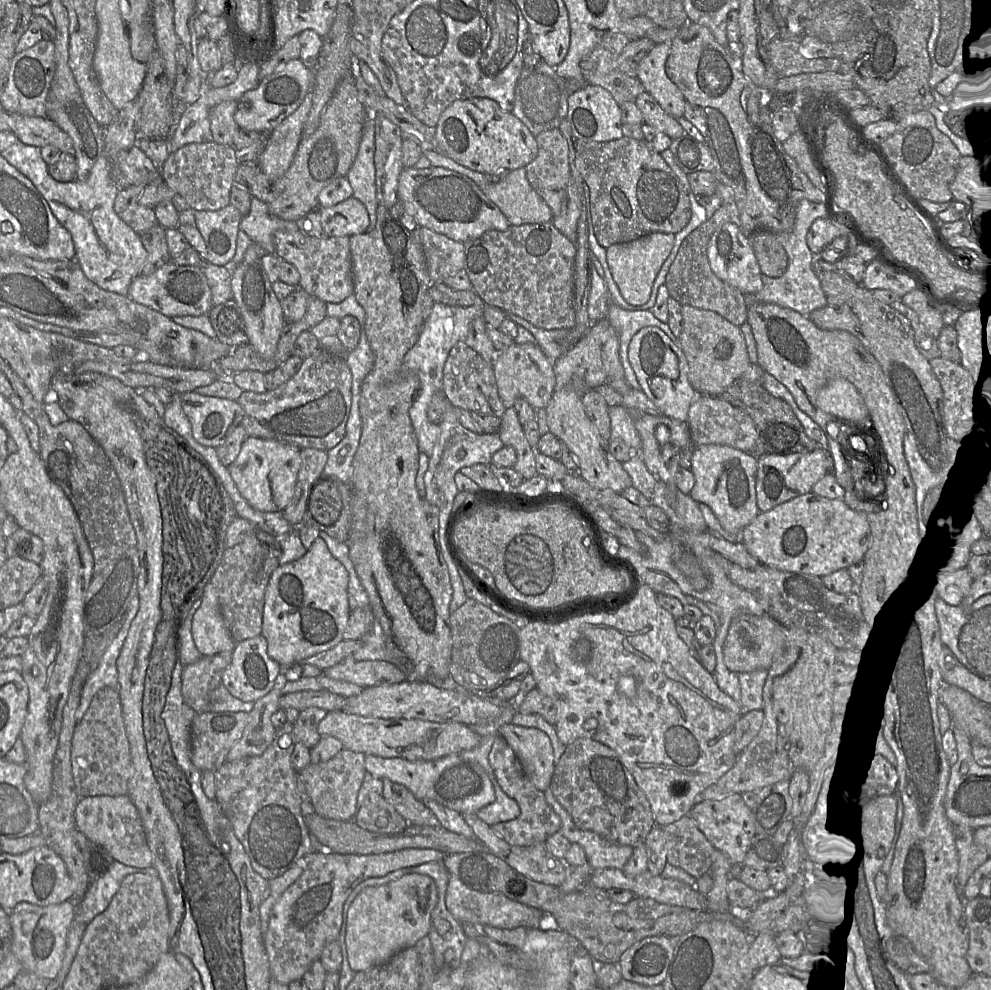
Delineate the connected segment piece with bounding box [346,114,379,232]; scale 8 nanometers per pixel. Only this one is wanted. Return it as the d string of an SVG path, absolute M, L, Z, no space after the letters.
M369 114L362 128L362 135L357 155L346 175L353 189L352 196L360 200L367 209L370 223L366 229L366 232L371 232L375 228L376 209L379 205L376 196L374 153L375 153L375 127L373 122L373 116L372 114Z

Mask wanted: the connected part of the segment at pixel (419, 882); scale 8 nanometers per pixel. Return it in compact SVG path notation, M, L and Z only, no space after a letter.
M406 874L399 879L380 886L363 889L353 900L347 911L345 946L350 968L355 972L365 971L387 963L396 953L414 947L417 941L429 934L431 913L438 901L434 880L423 874Z

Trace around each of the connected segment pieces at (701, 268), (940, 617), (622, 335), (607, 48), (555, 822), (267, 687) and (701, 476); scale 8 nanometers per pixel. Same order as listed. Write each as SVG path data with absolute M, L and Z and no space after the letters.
M721 206L711 218L691 232L683 240L664 284L670 297L677 300L681 305L714 311L740 327L747 322L748 297L713 273L707 255L712 235L718 227L727 222L731 222L729 210L726 206Z
M935 601L934 615L940 630L940 639L945 647L950 649L958 661L970 671L974 672L966 656L959 648L959 636L962 627L968 619L967 611L962 605L947 606Z
M610 304L606 317L619 336L619 356L624 368L625 378L631 388L641 390L628 358L628 348L633 336L647 326L659 327L673 343L679 345L678 338L673 334L667 323L657 319L651 310L629 311Z
M608 32L580 62L585 82L606 89L618 105L635 101L645 91L637 77L624 74L617 65L617 59L629 40L621 32Z
M499 734L494 738L489 753L489 763L502 790L520 807L520 814L517 818L491 825L497 835L510 845L529 846L538 842L546 842L549 836L560 830L560 817L547 803L544 792L539 790L527 777L513 749Z
M262 634L236 642L231 652L231 661L223 670L221 682L235 698L244 702L255 702L268 694L281 680L282 667L267 653L267 641Z
M702 445L694 449L691 471L695 476L695 486L690 496L696 502L709 506L721 526L731 534L741 534L760 512L756 498L757 459L750 452L743 452L726 445Z

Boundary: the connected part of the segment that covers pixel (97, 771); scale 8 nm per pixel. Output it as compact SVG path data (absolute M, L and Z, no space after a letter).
M105 687L93 696L86 713L75 727L71 761L74 783L80 798L128 796L133 766L118 688Z

